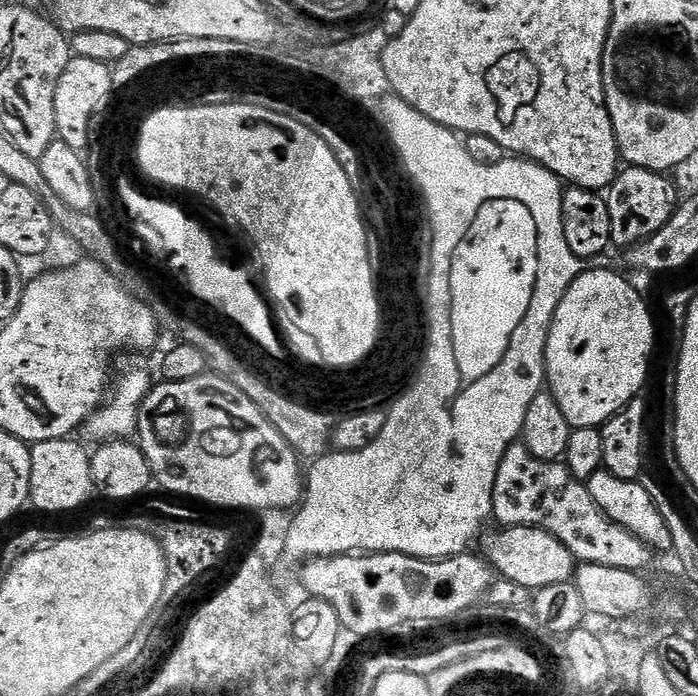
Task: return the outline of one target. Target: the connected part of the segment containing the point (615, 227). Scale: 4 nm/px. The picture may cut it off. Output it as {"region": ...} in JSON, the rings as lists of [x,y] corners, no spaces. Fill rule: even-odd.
{"region":[[[631,166],[625,167],[606,189],[606,199],[610,210],[612,243],[621,250],[633,248],[638,242],[658,234],[658,230],[670,222],[678,207],[675,183],[665,173]]]}

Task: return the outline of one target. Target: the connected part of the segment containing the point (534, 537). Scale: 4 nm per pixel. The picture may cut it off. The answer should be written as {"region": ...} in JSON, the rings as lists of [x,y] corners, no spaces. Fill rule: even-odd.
{"region":[[[501,527],[500,532],[485,531],[482,536],[484,549],[482,555],[492,565],[493,573],[497,577],[518,582],[518,586],[526,586],[539,590],[555,584],[567,584],[573,579],[578,567],[576,557],[550,534],[541,528],[506,528]]]}

